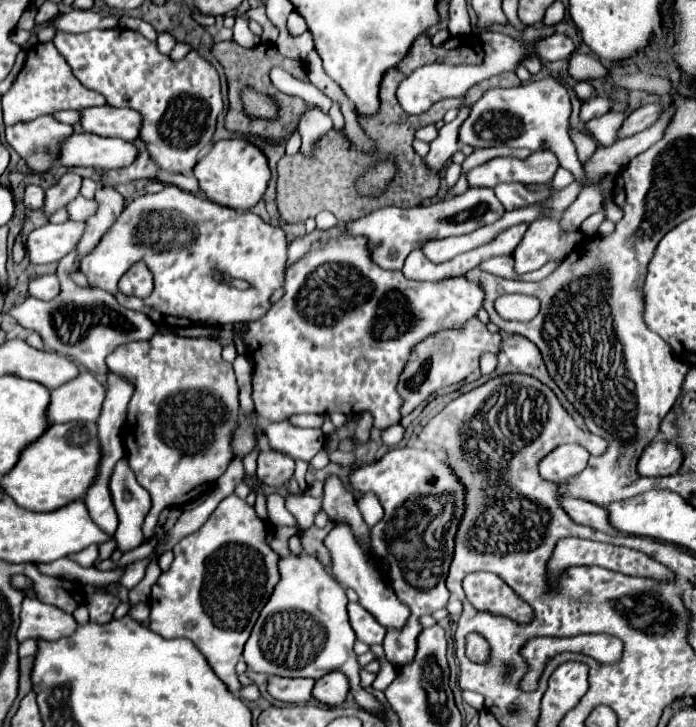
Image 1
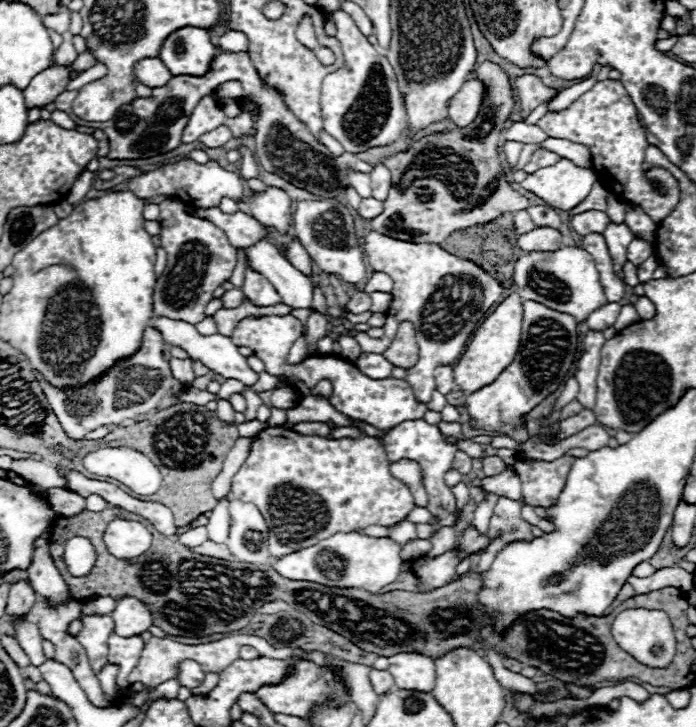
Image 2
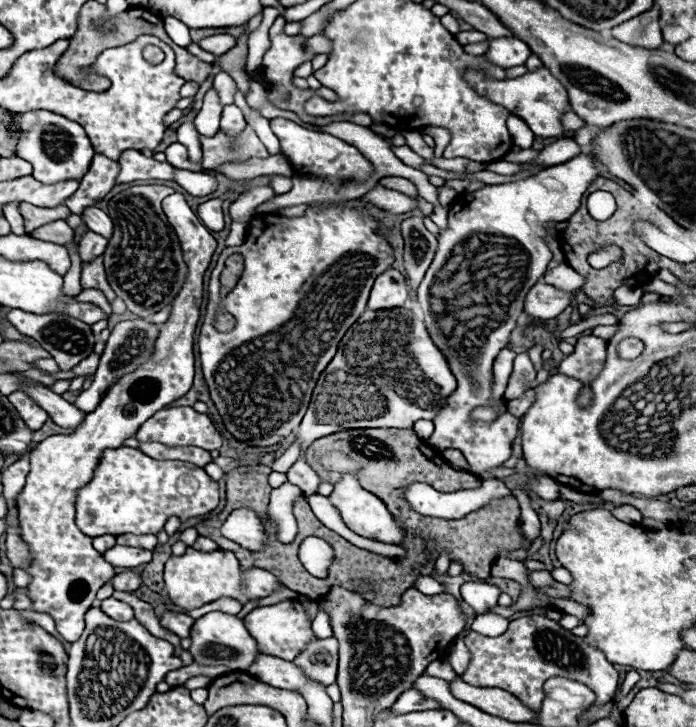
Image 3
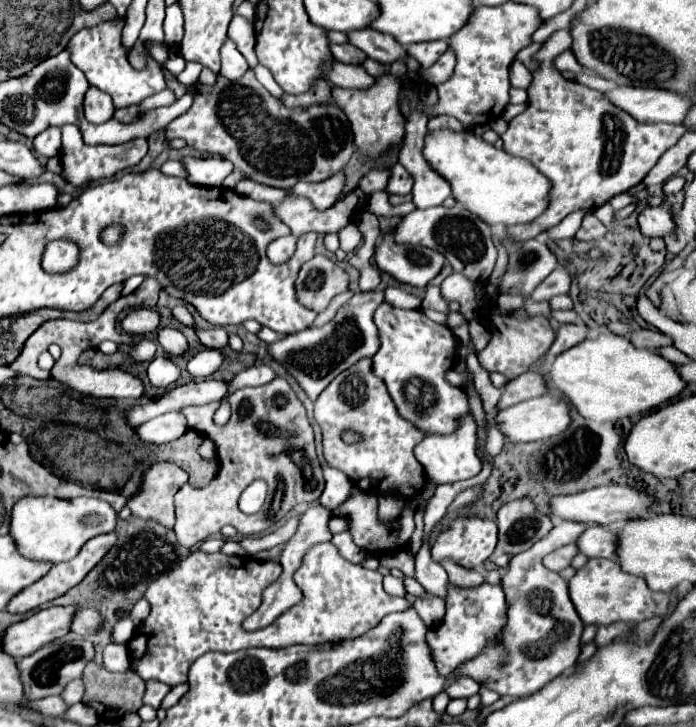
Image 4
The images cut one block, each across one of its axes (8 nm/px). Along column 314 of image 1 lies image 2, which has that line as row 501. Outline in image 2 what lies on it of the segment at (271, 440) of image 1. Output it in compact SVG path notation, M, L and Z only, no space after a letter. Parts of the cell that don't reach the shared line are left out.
M408 420L398 424L396 428L388 430L386 438L382 440L382 444L386 446L388 458L390 460L400 460L400 458L408 458L408 460L416 460L422 466L424 472L424 486L428 492L428 510L432 512L432 516L440 516L440 522L436 526L430 524L416 524L416 536L418 538L430 538L434 534L434 528L438 526L454 526L458 516L454 516L452 512L456 510L456 502L454 502L454 494L452 490L444 484L444 474L450 470L454 454L456 454L456 446L450 446L444 442L444 436L440 434L438 426L432 426L428 422L420 420Z

